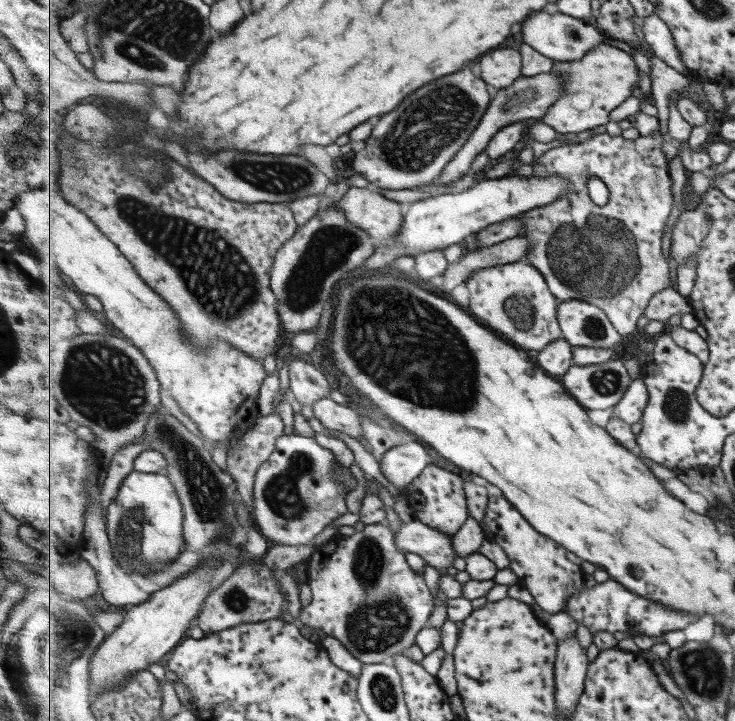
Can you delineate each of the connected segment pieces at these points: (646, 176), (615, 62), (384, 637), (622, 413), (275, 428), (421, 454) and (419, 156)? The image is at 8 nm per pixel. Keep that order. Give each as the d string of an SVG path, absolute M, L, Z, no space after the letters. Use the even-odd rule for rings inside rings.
M660 128L653 134L653 136L640 136L634 140L629 140L623 138L623 136L609 136L609 134L601 133L600 135L595 135L591 140L585 140L585 142L579 142L579 144L574 141L570 141L567 145L561 145L549 149L544 153L535 163L534 172L532 176L535 178L549 178L549 176L561 176L561 178L567 178L571 182L571 189L569 193L563 193L559 195L559 199L549 203L545 206L537 207L533 210L529 210L526 213L522 213L523 224L525 224L525 234L521 237L529 238L529 242L533 242L533 248L529 247L529 253L527 253L527 258L524 260L533 264L533 266L538 267L540 271L546 276L547 284L550 286L551 292L555 294L556 297L561 299L561 301L571 301L573 299L582 302L593 303L594 306L602 307L602 310L606 312L611 323L615 325L615 329L623 336L629 336L633 332L639 330L639 318L644 316L645 308L649 304L649 300L665 290L665 288L671 287L671 268L669 268L669 262L663 256L663 235L665 234L665 224L669 222L669 216L671 216L671 208L673 208L673 178L669 173L669 162L665 158L663 150L661 150L661 144L663 144L663 134L660 133ZM591 176L599 176L605 184L607 184L610 190L610 199L605 206L599 207L594 206L592 202L591 195L589 194L589 188L587 188L587 180Z
M599 43L585 57L575 61L555 61L553 74L565 80L563 95L541 121L564 136L574 136L579 132L597 128L609 123L609 114L631 99L631 89L639 82L639 69L631 53L607 43Z
M386 522L379 524L367 524L363 527L356 527L356 531L348 537L333 536L327 543L315 547L315 554L311 556L310 560L306 563L307 568L307 583L312 589L313 598L310 600L309 605L303 606L299 620L309 628L314 630L322 630L327 636L333 636L333 638L339 638L343 642L343 646L353 653L362 663L365 665L379 664L388 662L397 653L402 653L403 650L407 650L409 646L415 644L415 638L417 634L427 627L429 619L433 615L433 609L435 609L435 596L433 592L428 588L426 581L424 580L424 574L415 573L407 560L405 560L405 554L399 550L399 546L395 544L395 532L392 532L389 525Z
M640 376L632 382L622 400L614 406L612 414L614 418L621 418L634 425L642 422L647 405L649 405L649 388Z
M276 413L262 416L254 426L249 428L249 432L242 438L239 447L236 447L227 456L227 471L233 475L233 479L237 481L237 488L240 492L240 497L247 509L251 512L255 509L255 493L254 484L257 478L257 473L261 465L273 455L275 452L275 442L281 435L285 434L285 422L281 420L281 416Z
M420 440L395 446L381 458L380 470L384 476L403 494L405 486L409 486L421 472L429 466L429 456L433 452Z
M461 70L459 74L451 74L423 86L419 92L411 94L403 106L399 106L399 110L393 110L381 120L374 121L364 149L354 156L354 171L362 174L369 181L369 186L374 188L411 190L425 187L444 172L475 132L491 105L493 94L492 87L481 76L477 78L471 70Z

